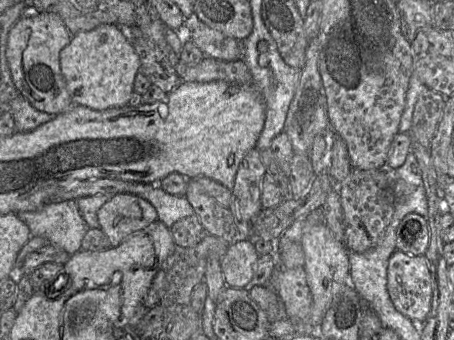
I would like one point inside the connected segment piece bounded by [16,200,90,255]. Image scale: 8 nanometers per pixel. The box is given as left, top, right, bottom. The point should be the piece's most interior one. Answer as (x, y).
(60, 223)

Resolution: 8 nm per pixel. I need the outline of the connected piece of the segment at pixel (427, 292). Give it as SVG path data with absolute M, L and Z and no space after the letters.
M396 249L389 258L387 288L397 310L412 322L423 324L432 301L432 279L429 262L425 255L410 255Z

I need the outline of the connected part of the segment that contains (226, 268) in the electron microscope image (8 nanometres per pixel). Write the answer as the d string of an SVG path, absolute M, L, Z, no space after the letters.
M238 238L230 243L226 254L220 260L226 286L250 286L258 258L259 253L250 238Z

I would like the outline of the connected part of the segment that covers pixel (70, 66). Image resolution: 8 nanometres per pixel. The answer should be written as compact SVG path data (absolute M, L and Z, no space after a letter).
M101 24L92 30L78 32L60 51L61 73L73 104L86 106L93 110L127 106L131 93L134 91L134 80L139 67L139 56L129 42L126 31L116 24Z

